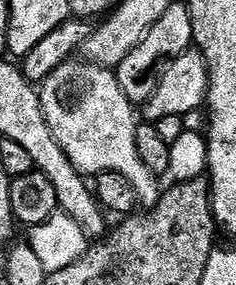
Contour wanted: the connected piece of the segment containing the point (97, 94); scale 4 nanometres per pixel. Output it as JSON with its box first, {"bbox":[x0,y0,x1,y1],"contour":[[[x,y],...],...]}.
{"bbox":[37,57,161,209],"contour":[[[72,57],[69,62],[57,65],[57,69],[53,69],[53,73],[49,73],[49,77],[45,77],[45,81],[38,84],[37,90],[45,121],[53,137],[57,137],[57,145],[61,145],[65,157],[69,157],[71,164],[80,173],[87,177],[98,177],[102,171],[121,173],[121,177],[125,177],[133,185],[144,208],[150,209],[157,205],[161,194],[161,179],[145,166],[145,161],[141,161],[141,153],[137,153],[137,107],[129,101],[129,97],[125,97],[125,89],[121,89],[112,68]]]}

